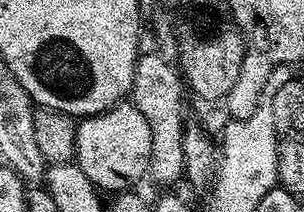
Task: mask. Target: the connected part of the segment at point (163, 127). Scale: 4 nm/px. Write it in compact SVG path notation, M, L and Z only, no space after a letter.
M156 53L145 54L138 54L137 57L131 102L139 109L139 113L143 113L143 117L147 117L151 125L151 179L157 183L173 183L185 173L183 141L187 122L184 119L185 111L181 108L181 98L187 95L187 91L180 70L170 60Z

